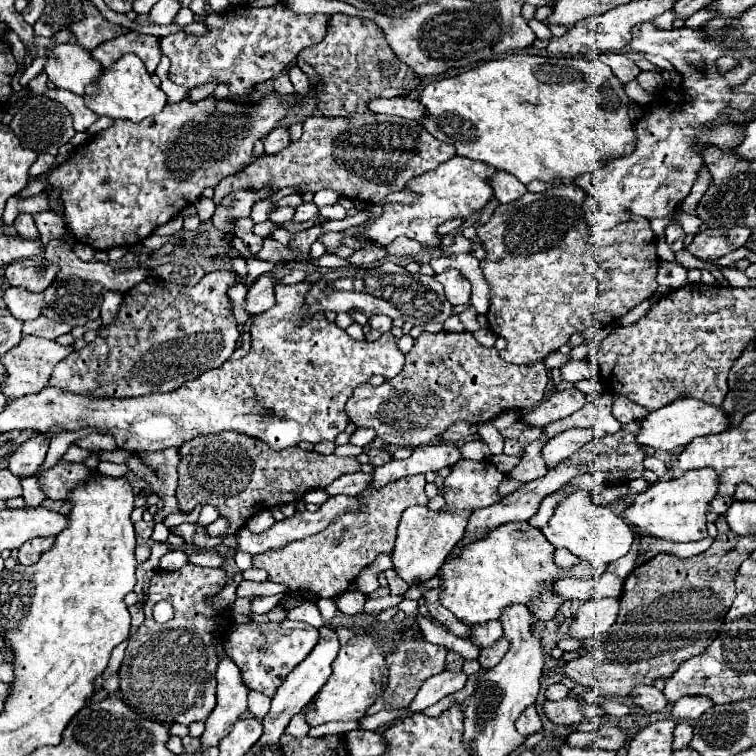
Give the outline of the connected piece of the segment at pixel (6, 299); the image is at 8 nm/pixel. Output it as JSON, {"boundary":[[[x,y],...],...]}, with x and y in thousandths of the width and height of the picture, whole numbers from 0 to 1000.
{"boundary":[[[11,378],[3,384],[3,399],[13,410],[13,415],[24,423],[45,423],[53,418],[58,405],[58,389],[45,389],[32,381]]]}

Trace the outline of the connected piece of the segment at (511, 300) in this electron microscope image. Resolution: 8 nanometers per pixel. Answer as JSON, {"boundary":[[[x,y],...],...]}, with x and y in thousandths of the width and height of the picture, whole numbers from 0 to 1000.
{"boundary":[[[741,243],[714,257],[696,254],[677,270],[659,270],[646,296],[632,304],[640,331],[646,333],[643,347],[638,344],[635,352],[643,370],[651,376],[651,402],[643,421],[648,437],[672,450],[672,458],[661,466],[661,474],[669,479],[706,481],[746,458],[757,439],[780,431],[804,431],[810,423],[860,394],[870,381],[868,357],[873,341],[868,336],[860,291],[833,288],[817,299],[810,320],[786,320],[772,294],[772,262],[772,251],[762,243]]]}

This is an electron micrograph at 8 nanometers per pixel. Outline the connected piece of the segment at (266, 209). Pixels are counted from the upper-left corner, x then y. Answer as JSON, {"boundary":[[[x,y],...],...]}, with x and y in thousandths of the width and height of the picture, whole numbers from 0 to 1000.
{"boundary":[[[376,249],[370,250],[365,257],[360,257],[360,259],[354,259],[354,262],[347,262],[347,265],[341,265],[339,270],[336,270],[336,275],[333,275],[333,283],[331,283],[331,288],[341,296],[341,294],[349,294],[349,291],[354,291],[354,286],[357,286],[357,280],[365,275],[365,267],[372,262],[385,258],[394,257],[394,251],[392,249]]]}

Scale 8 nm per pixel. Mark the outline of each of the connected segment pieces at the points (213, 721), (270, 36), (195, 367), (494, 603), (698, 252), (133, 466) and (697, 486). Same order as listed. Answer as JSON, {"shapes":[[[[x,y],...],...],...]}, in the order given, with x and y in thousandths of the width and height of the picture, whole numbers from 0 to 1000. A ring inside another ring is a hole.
{"shapes":[[[[288,847],[286,860],[288,860],[288,886],[286,886],[288,929],[272,952],[272,966],[265,974],[265,987],[262,987],[259,997],[267,997],[270,992],[288,987],[288,981],[307,966],[307,958],[325,942],[328,910],[323,907],[323,902],[317,897],[317,886],[302,870],[302,865],[294,854],[294,847]]],[[[376,5],[357,11],[307,11],[307,19],[275,19],[272,32],[278,48],[251,48],[243,42],[212,50],[214,71],[225,77],[222,103],[246,116],[257,116],[272,108],[302,108],[304,123],[323,127],[331,114],[362,103],[397,66],[421,58],[431,45],[434,21],[392,21]]],[[[288,357],[272,362],[259,378],[235,378],[214,368],[196,368],[180,376],[164,389],[164,399],[148,431],[132,431],[127,450],[116,452],[108,463],[90,468],[71,487],[63,511],[79,516],[95,516],[101,521],[124,526],[169,526],[193,524],[204,519],[230,519],[246,503],[257,503],[278,487],[288,487],[312,463],[312,421],[304,410],[307,397],[302,381],[315,373],[315,362],[307,357]]],[[[672,690],[667,696],[656,696],[656,701],[648,701],[646,709],[635,712],[635,717],[619,717],[603,738],[593,735],[587,741],[587,749],[577,759],[585,767],[582,799],[608,823],[622,828],[659,820],[667,804],[677,799],[696,799],[714,820],[730,820],[746,794],[733,788],[720,770],[746,762],[783,765],[799,757],[799,751],[788,751],[783,743],[767,743],[762,751],[743,754],[733,746],[730,733],[733,722],[698,690]]],[[[974,299],[968,304],[931,304],[918,312],[910,333],[915,333],[929,347],[947,347],[958,336],[984,325],[992,310],[995,304],[984,299]]],[[[222,593],[212,598],[183,598],[169,608],[172,622],[198,638],[201,651],[206,651],[217,663],[217,671],[204,681],[204,690],[212,692],[217,685],[231,677],[233,638],[235,638],[235,593]]],[[[942,619],[915,622],[894,635],[873,635],[854,651],[841,653],[839,664],[825,672],[823,683],[836,698],[844,698],[844,704],[860,704],[876,714],[913,717],[934,712],[934,669],[947,656],[947,638],[950,630]]]]}

